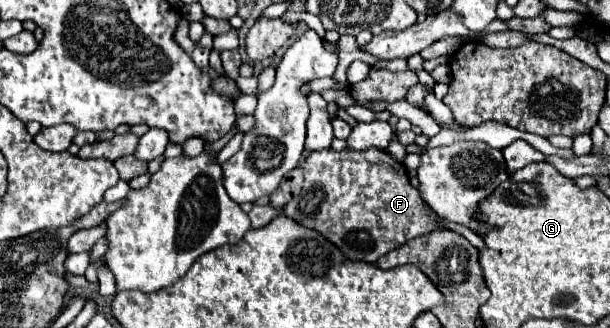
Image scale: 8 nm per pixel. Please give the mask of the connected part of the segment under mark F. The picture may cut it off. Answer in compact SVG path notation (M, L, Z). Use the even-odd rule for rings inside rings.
M382 149L312 151L304 161L302 191L296 199L292 199L284 207L284 215L308 229L320 231L320 235L326 237L328 241L332 241L332 245L336 245L346 255L348 261L364 261L364 263L376 263L382 255L390 253L392 249L398 249L412 237L438 229L438 225L434 221L436 213L422 205L420 191L410 185L406 167L402 163L398 163L396 159L392 159Z

